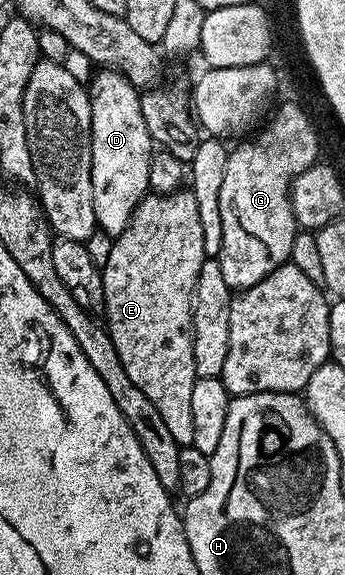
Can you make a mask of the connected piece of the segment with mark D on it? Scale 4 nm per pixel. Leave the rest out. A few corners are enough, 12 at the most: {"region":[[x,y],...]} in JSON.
{"region":[[89,86],[93,212],[118,236],[149,193],[140,91]]}

